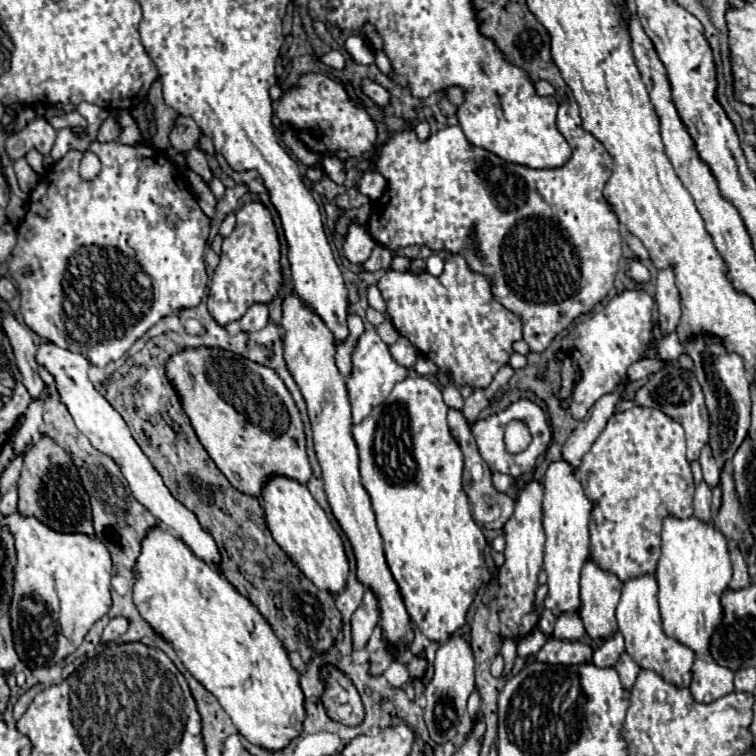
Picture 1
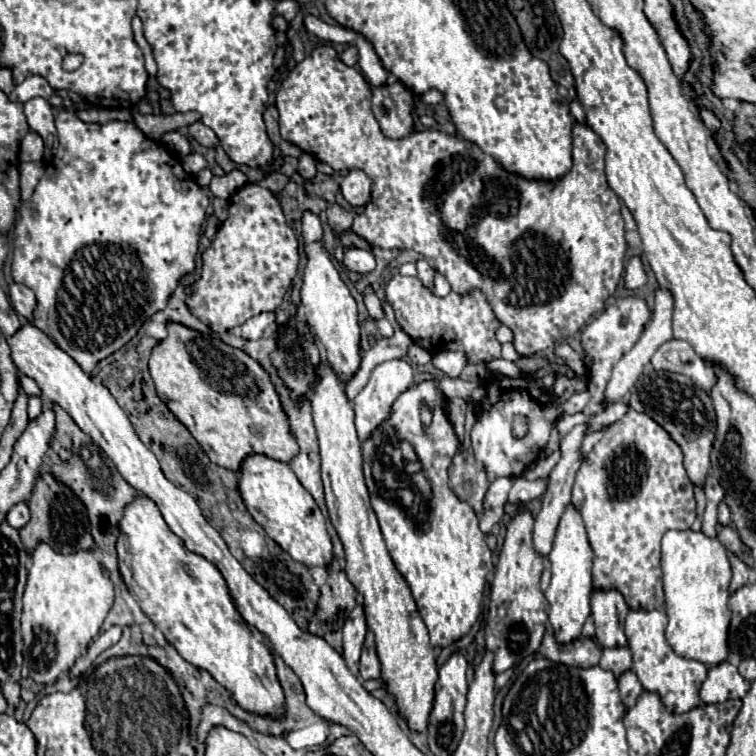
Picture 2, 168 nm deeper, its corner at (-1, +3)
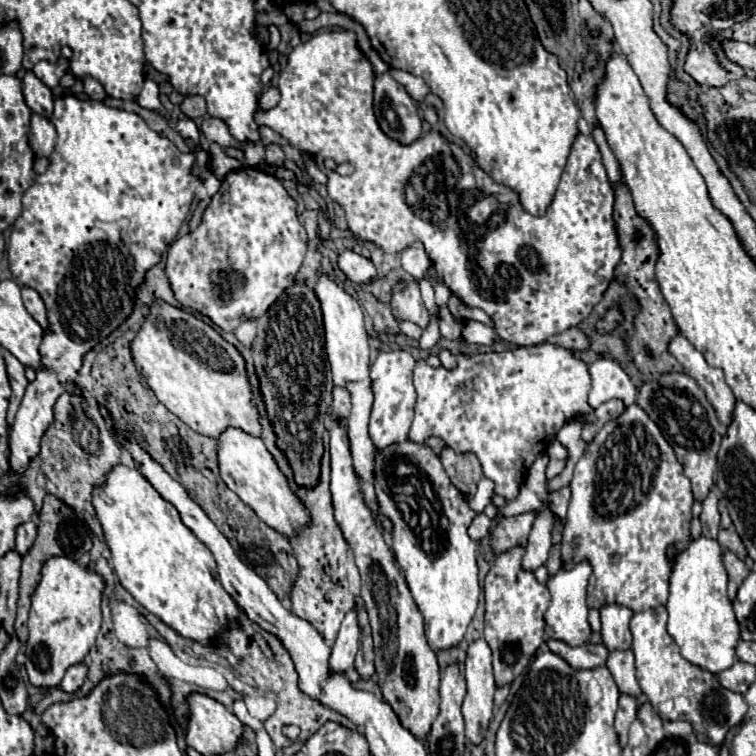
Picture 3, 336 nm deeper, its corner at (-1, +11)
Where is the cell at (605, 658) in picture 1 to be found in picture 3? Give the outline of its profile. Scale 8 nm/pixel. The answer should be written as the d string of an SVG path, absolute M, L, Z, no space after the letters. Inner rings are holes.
M612 650L606 668L614 676L614 682L618 684L620 692L626 692L628 696L638 698L642 694L640 684L634 676L634 654L632 650Z

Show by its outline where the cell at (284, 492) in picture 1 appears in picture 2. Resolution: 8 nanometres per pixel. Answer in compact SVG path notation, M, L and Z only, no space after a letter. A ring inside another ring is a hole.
M262 454L248 456L240 470L240 494L252 518L294 560L302 562L304 566L318 566L324 570L330 566L334 554L332 540L326 530L326 518L288 464Z

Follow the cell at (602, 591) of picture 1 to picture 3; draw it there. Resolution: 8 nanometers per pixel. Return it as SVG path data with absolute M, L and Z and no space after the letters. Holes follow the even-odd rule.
M608 604L600 610L602 616L602 640L608 650L630 650L632 646L632 634L628 628L628 622L632 618L632 610Z

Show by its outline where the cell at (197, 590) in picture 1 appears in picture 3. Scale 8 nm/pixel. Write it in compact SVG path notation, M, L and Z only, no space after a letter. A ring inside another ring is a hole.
M116 464L106 482L94 486L92 506L102 524L106 544L112 552L110 564L120 584L150 614L174 628L180 636L212 644L218 632L234 626L240 608L222 588L212 552L180 520L178 510L156 492L138 472Z

